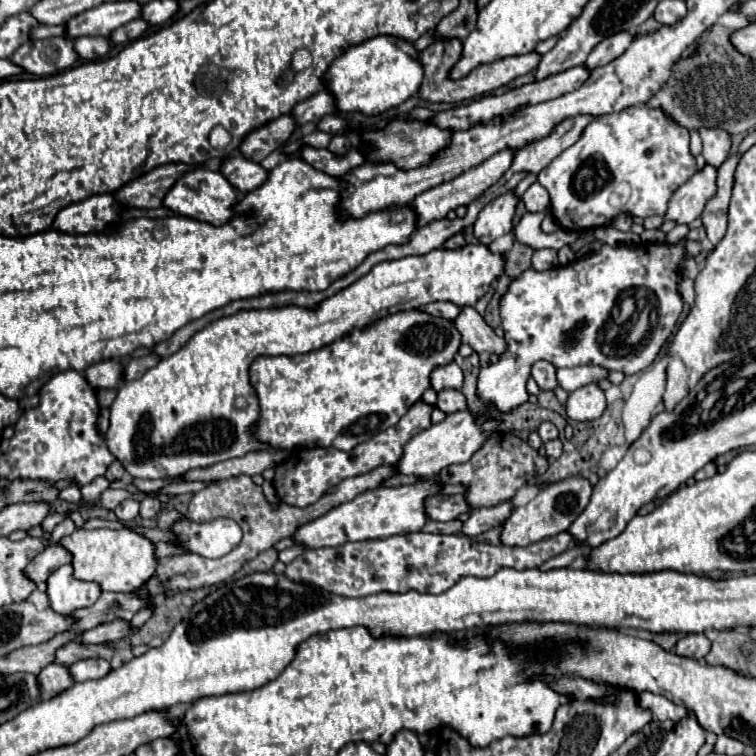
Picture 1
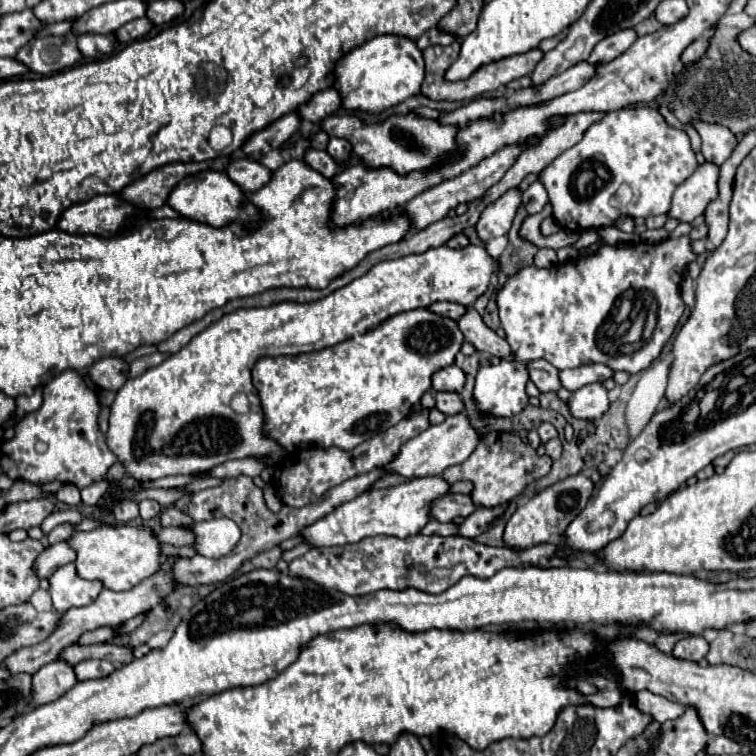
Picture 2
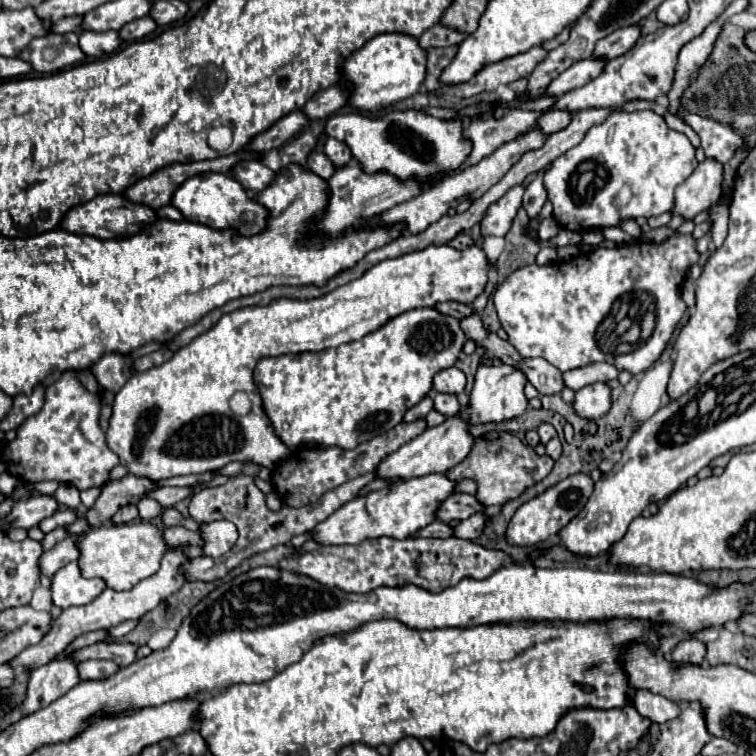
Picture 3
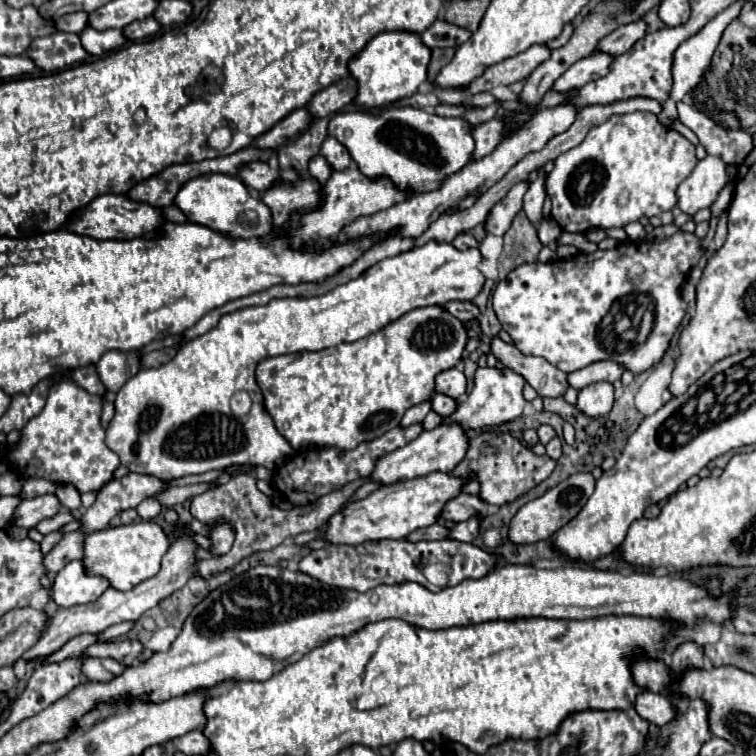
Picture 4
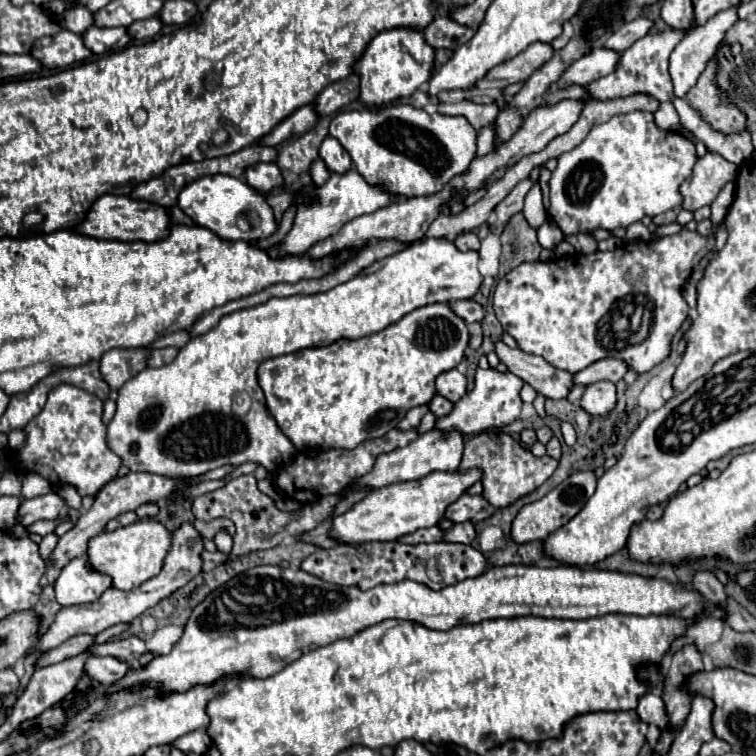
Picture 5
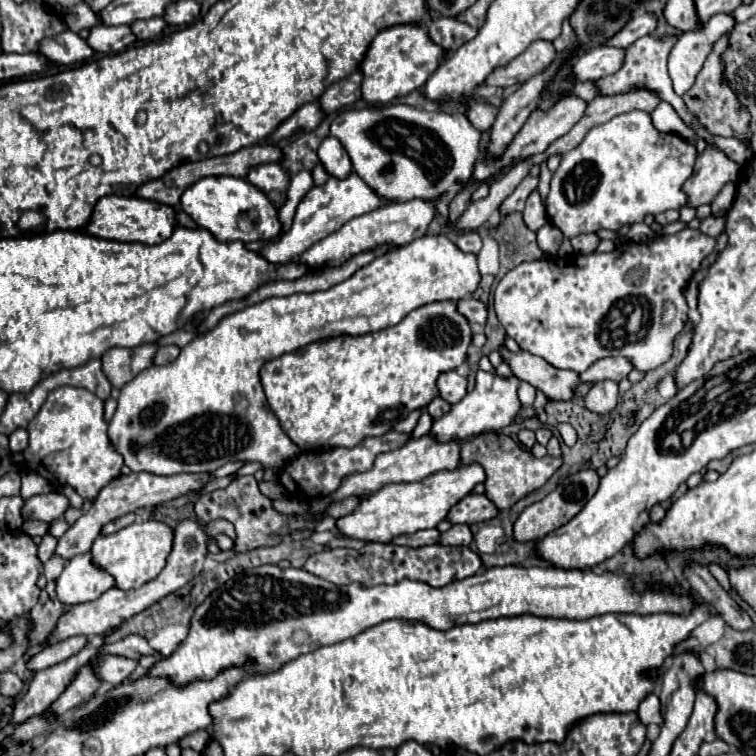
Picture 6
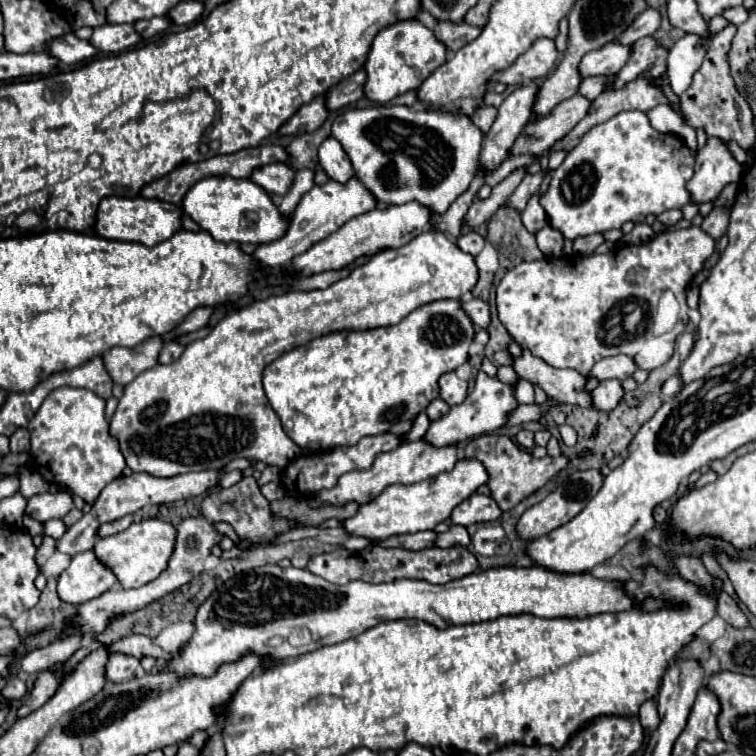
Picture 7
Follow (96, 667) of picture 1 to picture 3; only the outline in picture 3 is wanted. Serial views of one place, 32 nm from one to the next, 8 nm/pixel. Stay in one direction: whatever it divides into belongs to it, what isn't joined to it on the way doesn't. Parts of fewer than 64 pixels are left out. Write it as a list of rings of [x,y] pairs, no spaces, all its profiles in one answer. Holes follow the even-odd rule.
[[[84,660],[78,664],[78,672],[82,680],[106,680],[118,670],[120,666],[112,660]]]

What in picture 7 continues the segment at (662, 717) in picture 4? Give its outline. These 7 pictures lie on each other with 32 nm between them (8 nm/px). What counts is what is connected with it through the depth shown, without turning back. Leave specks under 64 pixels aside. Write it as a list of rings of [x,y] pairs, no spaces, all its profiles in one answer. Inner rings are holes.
[[[652,700],[652,702],[644,702],[644,706],[640,706],[638,718],[640,718],[640,724],[642,724],[646,730],[656,728],[656,726],[660,724],[658,712],[656,712],[656,702],[654,702],[654,700]]]

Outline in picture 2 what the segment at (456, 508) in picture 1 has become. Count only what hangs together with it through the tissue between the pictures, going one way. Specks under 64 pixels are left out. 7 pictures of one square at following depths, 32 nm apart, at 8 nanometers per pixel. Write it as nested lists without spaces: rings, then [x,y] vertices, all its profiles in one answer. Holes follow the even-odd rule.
[[[446,494],[440,502],[432,504],[432,518],[440,522],[454,522],[458,518],[468,518],[478,506],[472,502],[470,494]]]

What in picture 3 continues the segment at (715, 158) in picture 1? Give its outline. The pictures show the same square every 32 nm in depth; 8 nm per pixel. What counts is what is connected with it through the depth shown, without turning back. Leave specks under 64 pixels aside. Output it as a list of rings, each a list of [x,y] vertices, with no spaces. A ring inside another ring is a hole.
[[[680,106],[680,114],[682,114],[682,122],[688,124],[700,136],[702,148],[710,158],[716,158],[720,162],[730,162],[736,150],[746,142],[744,134],[710,118],[688,112],[686,106]]]

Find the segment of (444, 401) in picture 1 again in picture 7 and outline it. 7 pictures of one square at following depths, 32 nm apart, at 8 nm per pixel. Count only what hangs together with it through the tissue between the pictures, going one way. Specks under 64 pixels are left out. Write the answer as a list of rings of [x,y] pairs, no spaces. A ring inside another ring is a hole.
[[[436,398],[436,400],[426,408],[426,414],[428,414],[430,420],[438,420],[438,418],[442,418],[448,410],[450,410],[450,406],[448,406],[442,398]]]

